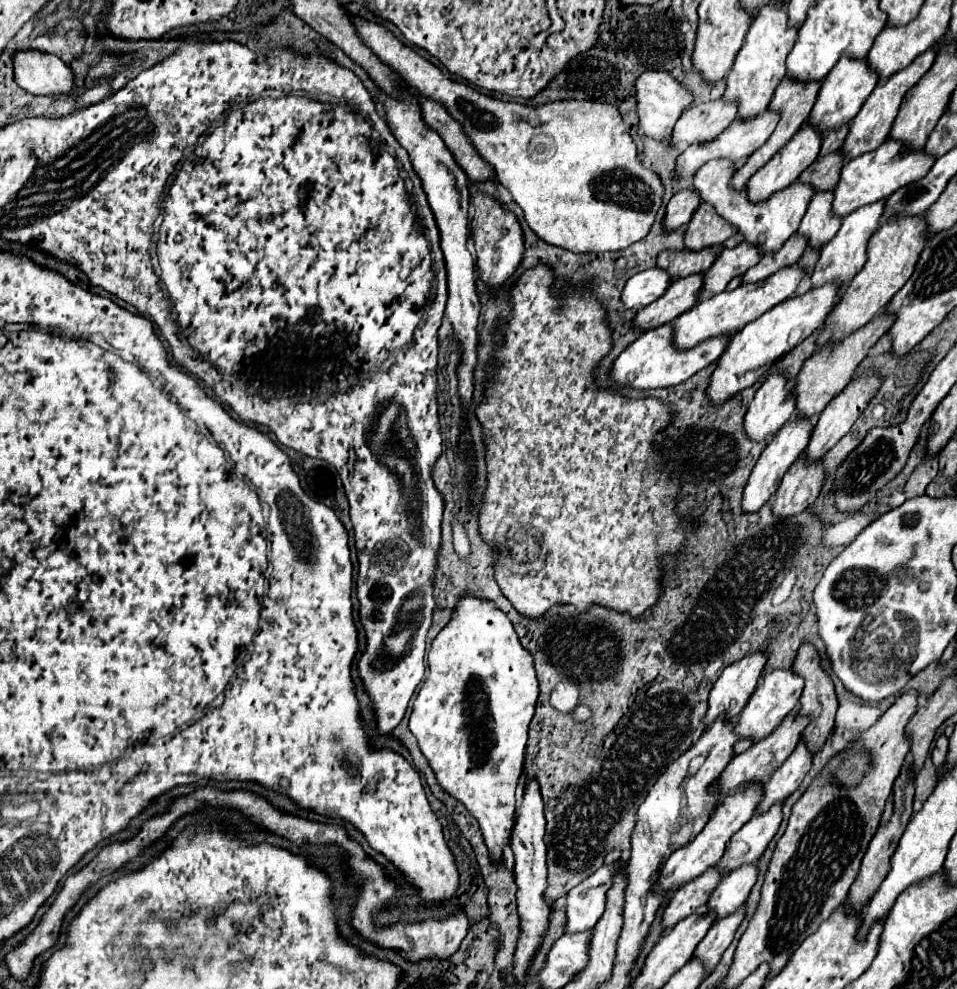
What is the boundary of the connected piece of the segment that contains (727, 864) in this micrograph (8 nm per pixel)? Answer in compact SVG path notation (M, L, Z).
M782 803L772 805L768 813L756 813L726 845L720 867L728 873L740 865L756 863L782 823Z

